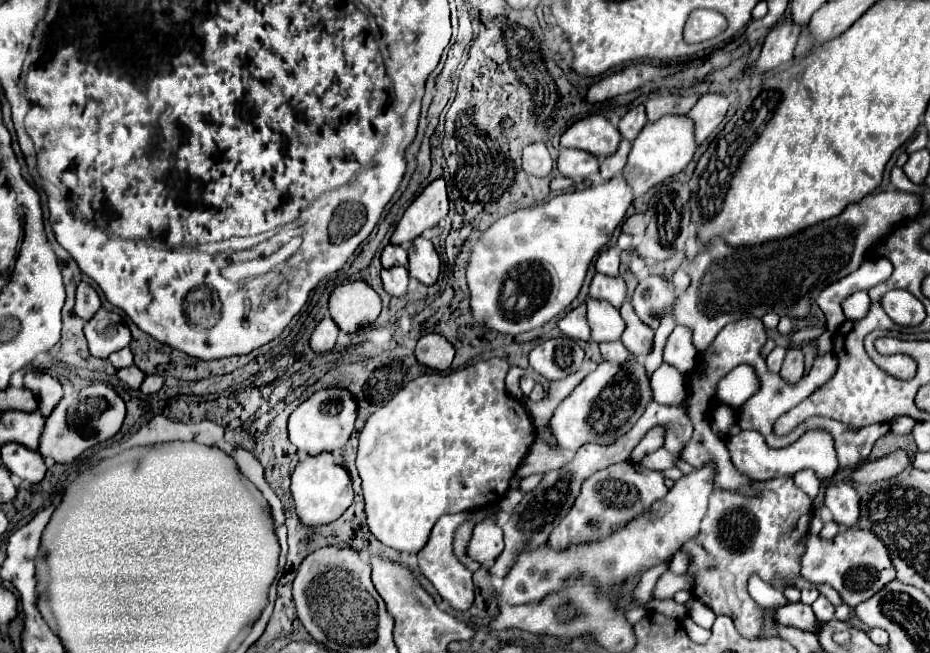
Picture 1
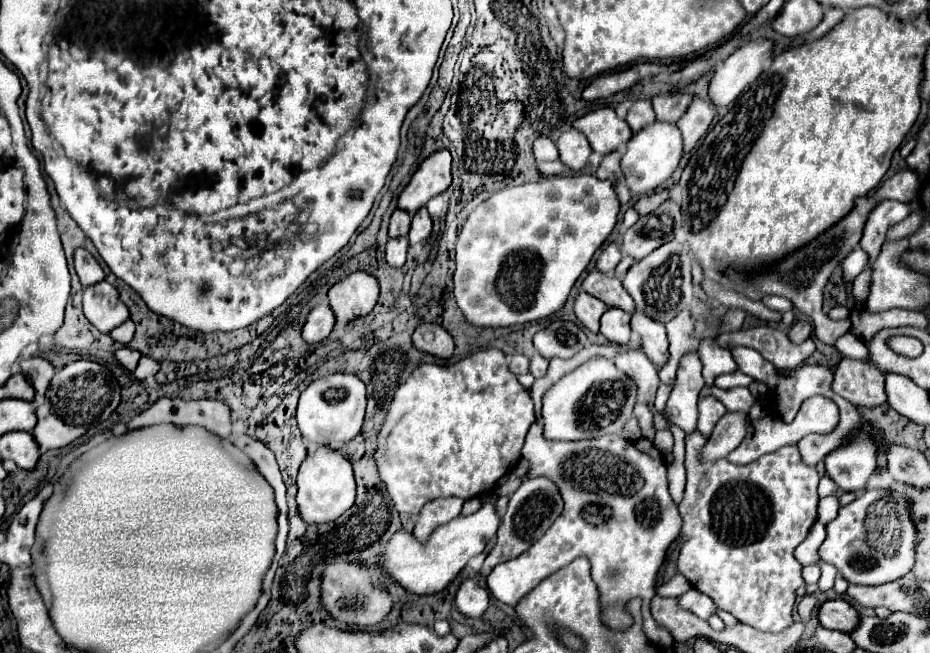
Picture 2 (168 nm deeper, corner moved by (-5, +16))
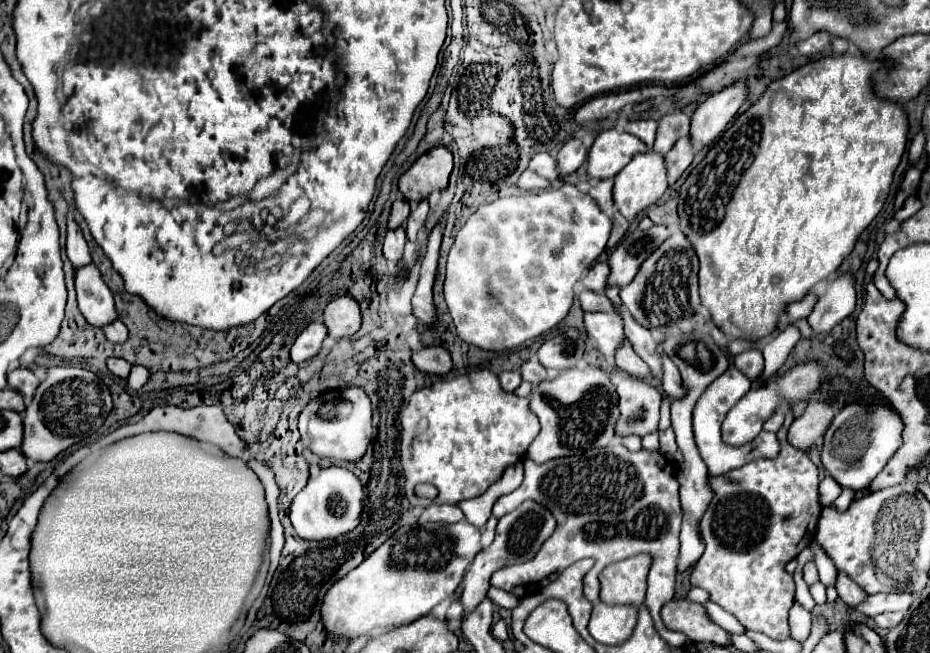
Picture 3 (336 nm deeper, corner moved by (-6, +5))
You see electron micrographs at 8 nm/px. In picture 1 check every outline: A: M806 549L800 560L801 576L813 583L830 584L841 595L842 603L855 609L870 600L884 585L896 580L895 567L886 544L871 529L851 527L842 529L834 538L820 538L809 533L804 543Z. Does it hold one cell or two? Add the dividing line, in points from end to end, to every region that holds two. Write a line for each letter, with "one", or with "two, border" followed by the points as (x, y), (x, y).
A: one

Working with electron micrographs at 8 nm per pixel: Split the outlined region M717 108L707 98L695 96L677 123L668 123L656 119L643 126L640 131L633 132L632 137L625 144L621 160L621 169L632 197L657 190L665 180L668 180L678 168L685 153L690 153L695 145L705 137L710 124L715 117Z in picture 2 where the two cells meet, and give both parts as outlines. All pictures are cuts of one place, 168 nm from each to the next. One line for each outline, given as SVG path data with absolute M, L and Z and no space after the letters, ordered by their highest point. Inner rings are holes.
M695 96L682 117L678 119L684 153L690 153L695 145L705 137L715 117L717 108L707 98Z
M656 119L651 124L643 126L640 131L633 132L631 139L625 144L621 160L625 184L632 197L637 198L657 190L657 187L675 172L684 154L684 145L677 123Z

